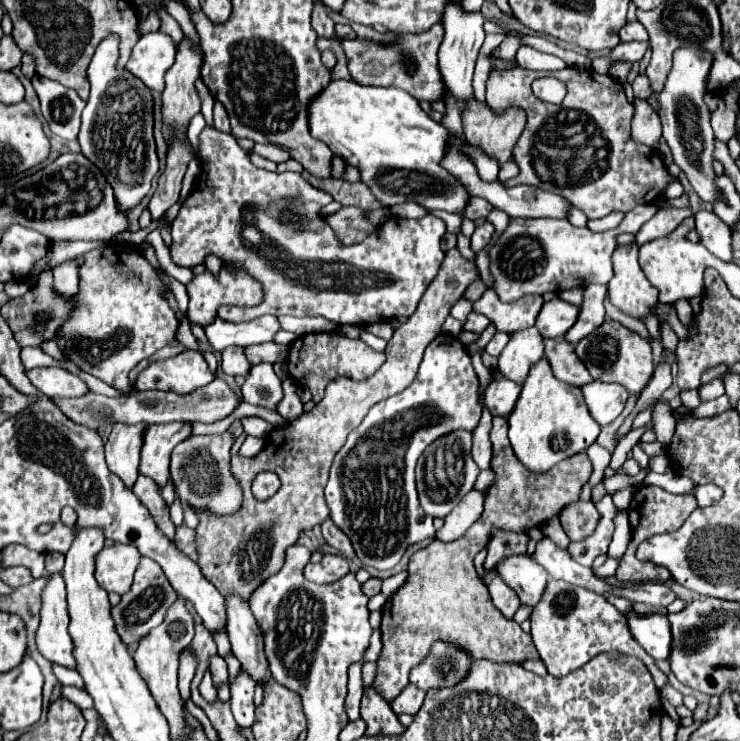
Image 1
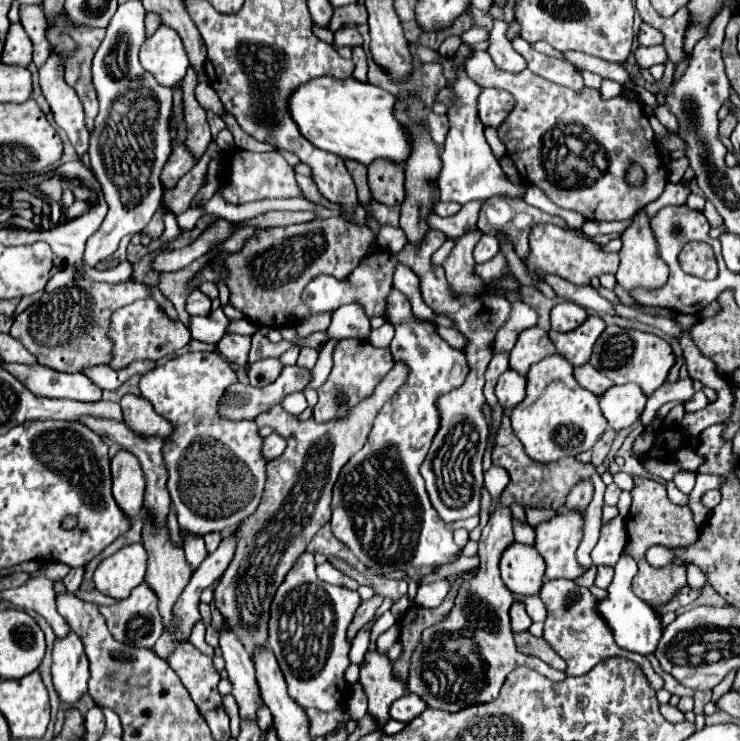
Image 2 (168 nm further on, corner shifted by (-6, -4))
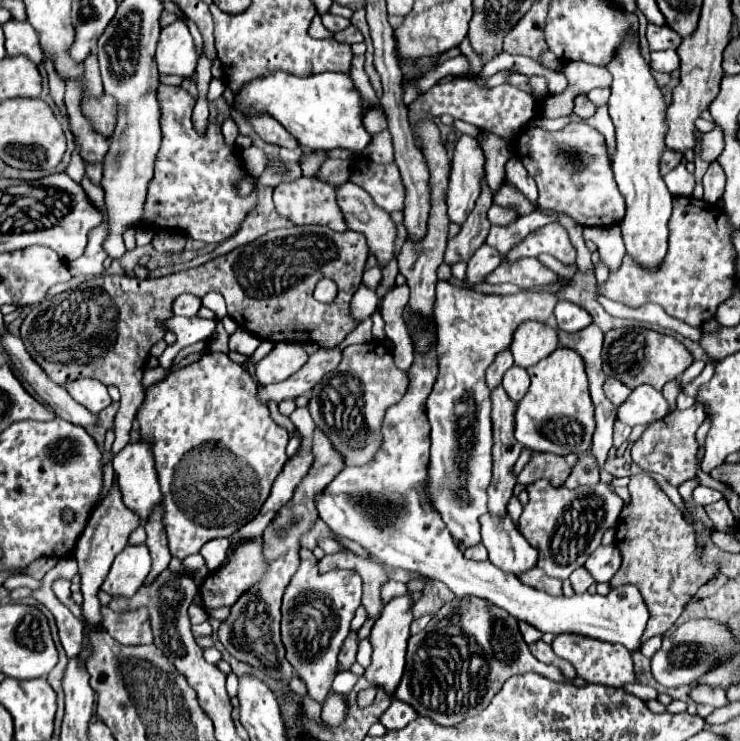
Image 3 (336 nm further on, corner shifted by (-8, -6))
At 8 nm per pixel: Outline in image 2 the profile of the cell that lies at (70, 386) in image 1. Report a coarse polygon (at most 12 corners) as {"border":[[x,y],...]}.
{"border":[[5,363],[41,397],[95,403],[101,389],[83,373]]}

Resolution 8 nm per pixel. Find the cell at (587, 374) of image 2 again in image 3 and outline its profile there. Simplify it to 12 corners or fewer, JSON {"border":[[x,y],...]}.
{"border":[[613,377],[605,381],[603,391],[613,405],[621,405],[631,393]]}

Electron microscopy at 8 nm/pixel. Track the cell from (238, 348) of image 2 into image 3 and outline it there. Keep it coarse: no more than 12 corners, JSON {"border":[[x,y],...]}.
{"border":[[241,327],[229,337],[229,349],[251,355],[259,337]]}

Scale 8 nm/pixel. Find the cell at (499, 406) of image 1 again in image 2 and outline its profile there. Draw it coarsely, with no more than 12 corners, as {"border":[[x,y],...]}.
{"border":[[507,369],[495,387],[505,409],[525,399],[525,377]]}

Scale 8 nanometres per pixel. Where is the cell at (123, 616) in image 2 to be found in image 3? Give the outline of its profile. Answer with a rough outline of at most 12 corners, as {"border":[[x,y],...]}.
{"border":[[147,609],[113,613],[105,629],[121,645],[153,643]]}

